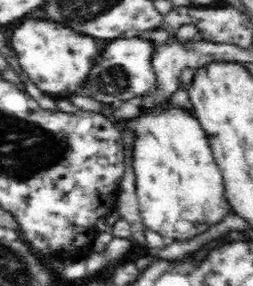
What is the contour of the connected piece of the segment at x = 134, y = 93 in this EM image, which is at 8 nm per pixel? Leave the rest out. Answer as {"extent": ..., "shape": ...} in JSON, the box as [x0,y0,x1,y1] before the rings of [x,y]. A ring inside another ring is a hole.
{"extent":[81,38,156,105],"shape":[[[115,38],[108,41],[107,47],[104,48],[105,51],[95,58],[86,80],[81,82],[81,89],[93,93],[95,101],[116,105],[133,97],[141,97],[141,94],[149,93],[156,88],[156,79],[151,65],[154,43],[150,39]],[[95,81],[97,81],[97,89],[95,89]]]}

